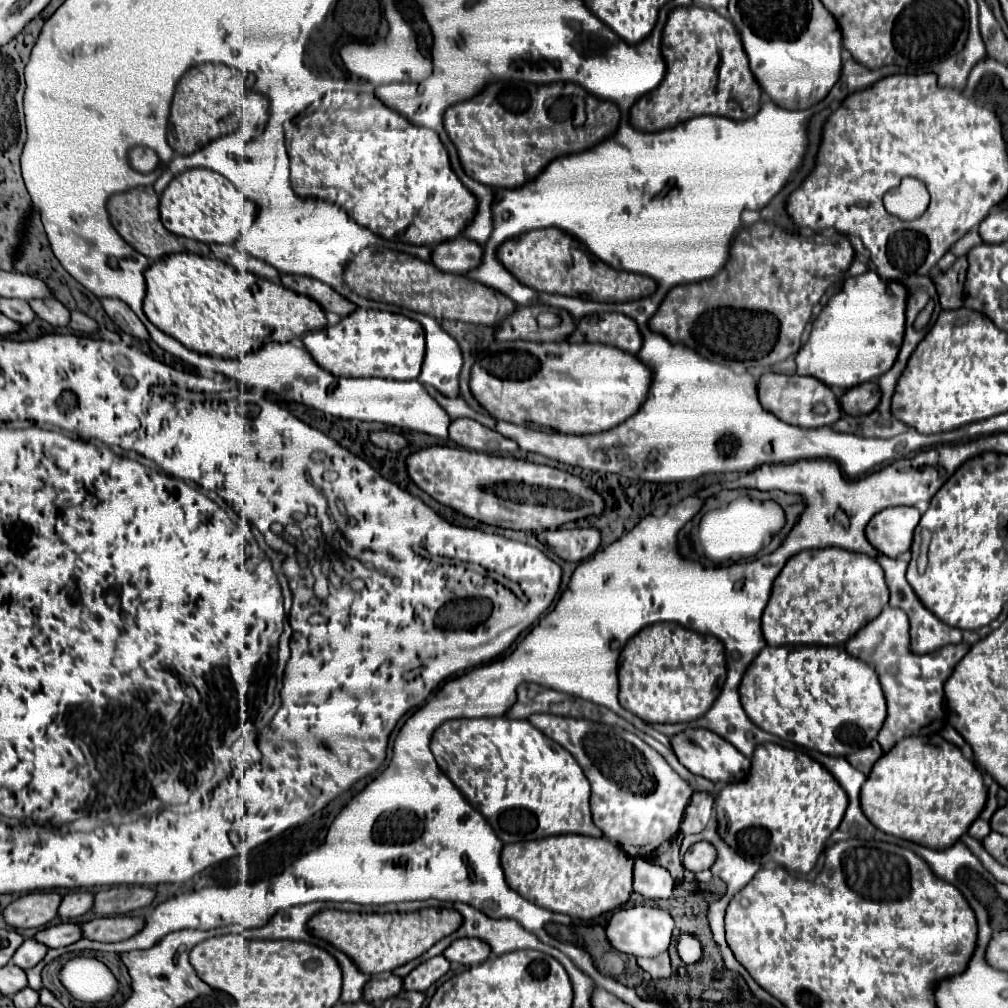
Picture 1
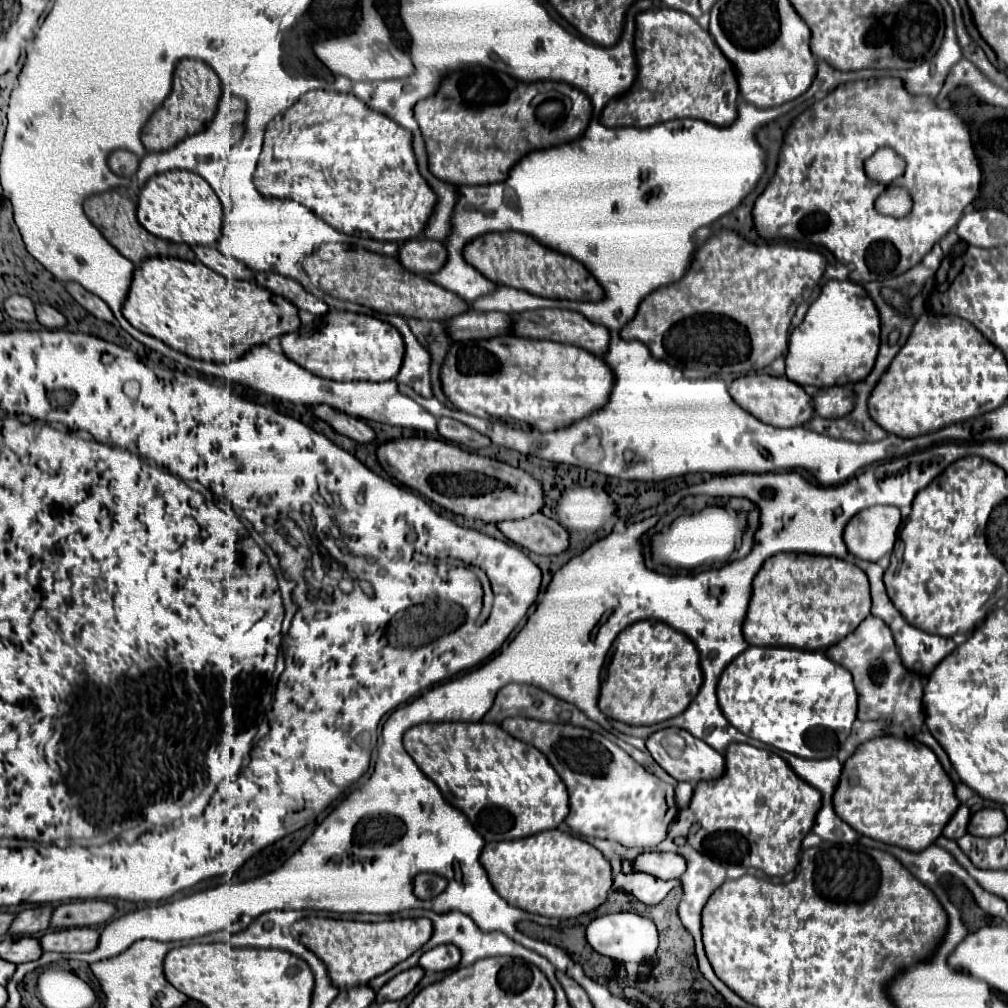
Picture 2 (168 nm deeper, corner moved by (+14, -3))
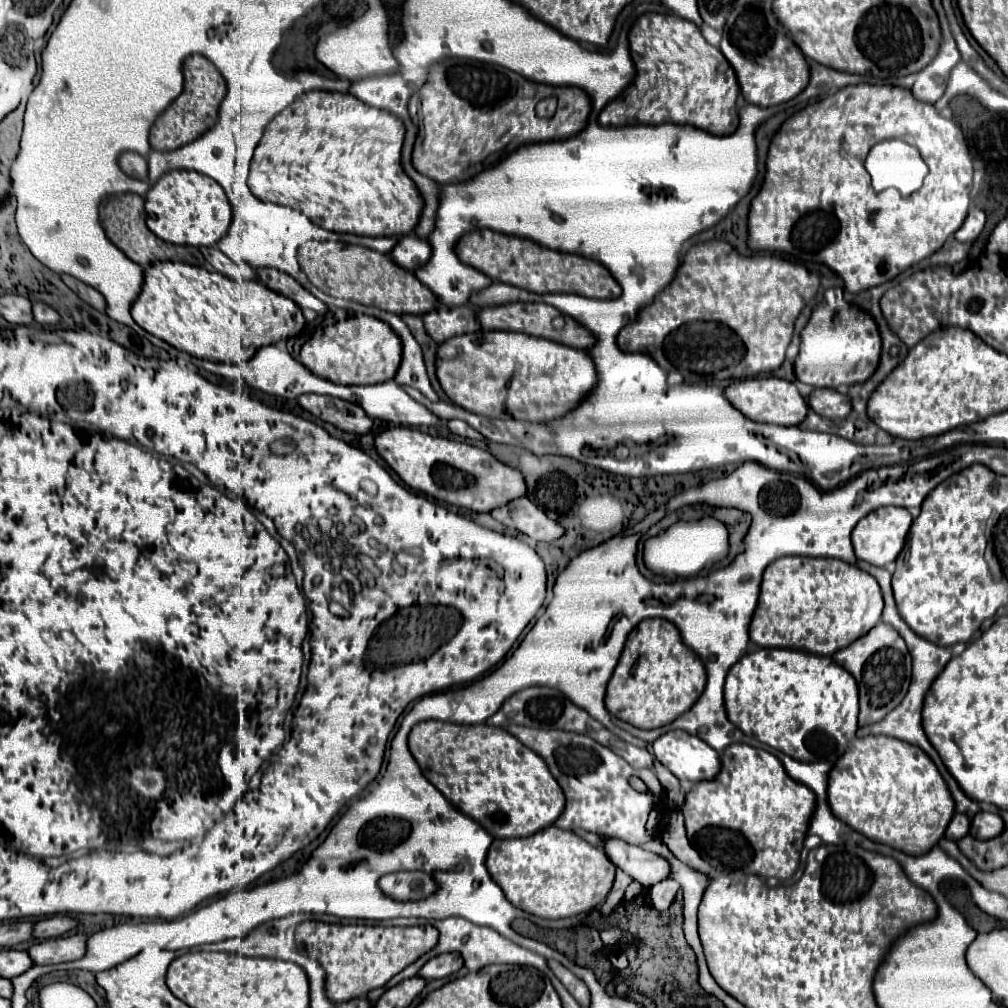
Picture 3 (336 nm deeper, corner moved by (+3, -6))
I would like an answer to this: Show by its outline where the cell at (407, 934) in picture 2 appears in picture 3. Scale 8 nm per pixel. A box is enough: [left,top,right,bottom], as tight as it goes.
[296,920,438,1004]

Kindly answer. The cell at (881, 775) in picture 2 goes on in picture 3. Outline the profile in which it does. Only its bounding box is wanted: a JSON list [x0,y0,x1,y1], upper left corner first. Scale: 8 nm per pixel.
[828,736,956,856]

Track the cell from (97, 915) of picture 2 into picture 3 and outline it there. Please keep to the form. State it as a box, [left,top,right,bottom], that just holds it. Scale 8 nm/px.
[34,914,80,940]

